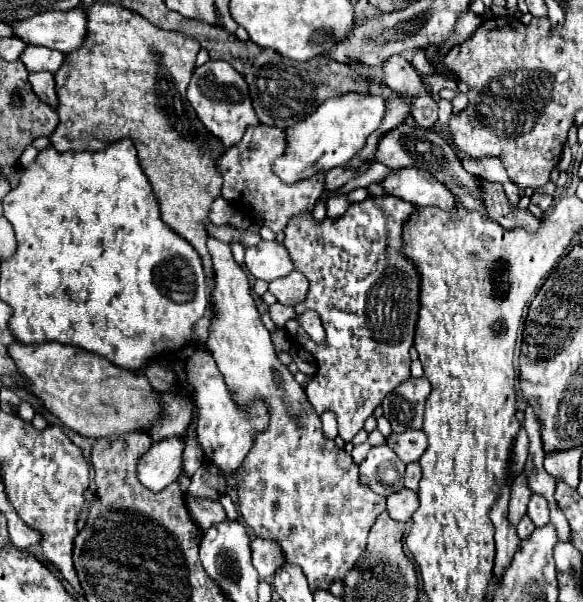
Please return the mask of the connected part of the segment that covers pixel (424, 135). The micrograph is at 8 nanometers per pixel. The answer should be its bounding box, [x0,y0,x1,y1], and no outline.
[375,123,487,217]

